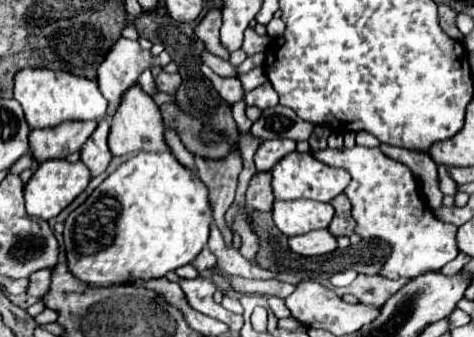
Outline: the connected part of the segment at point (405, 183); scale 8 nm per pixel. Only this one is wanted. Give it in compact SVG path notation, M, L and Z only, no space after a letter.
M352 147L352 149L310 149L312 157L330 165L342 167L352 175L350 187L346 187L346 197L352 203L352 217L356 219L356 233L362 239L380 237L392 245L392 255L382 267L380 275L388 279L414 279L424 271L442 269L448 261L458 255L456 245L456 225L438 221L428 205L422 201L420 189L412 171L390 157L386 157L378 147Z

